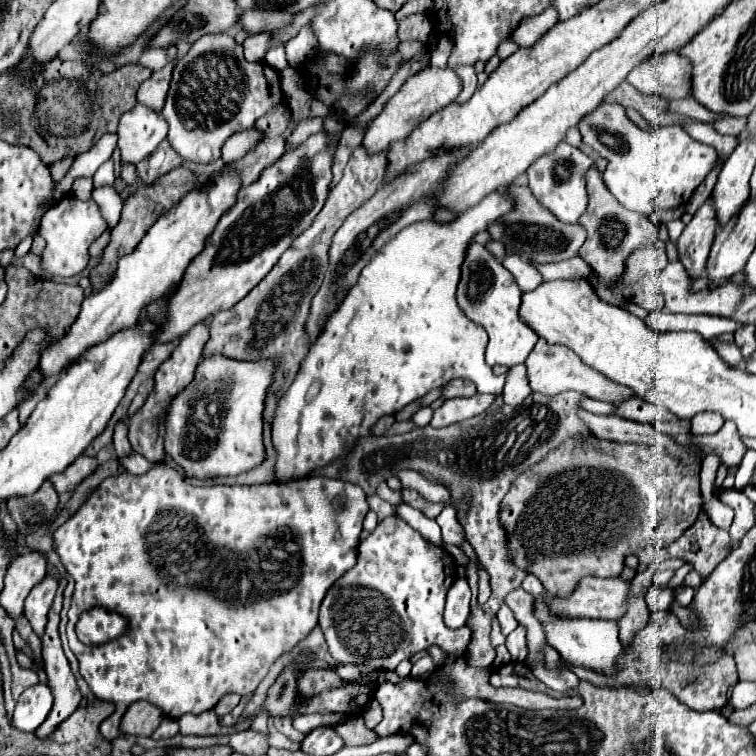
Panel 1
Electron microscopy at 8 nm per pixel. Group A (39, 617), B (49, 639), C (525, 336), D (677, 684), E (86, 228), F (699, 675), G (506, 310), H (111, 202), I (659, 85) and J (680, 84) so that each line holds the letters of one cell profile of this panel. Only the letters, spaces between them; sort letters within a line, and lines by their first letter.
A
B
C G
D F
E
H
I J

